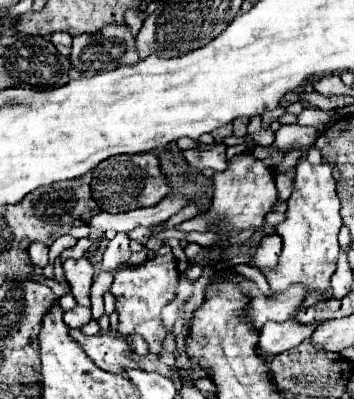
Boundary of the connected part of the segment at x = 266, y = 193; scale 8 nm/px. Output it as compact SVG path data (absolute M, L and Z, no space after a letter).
M251 154L235 156L225 172L213 174L213 184L215 184L215 194L211 208L205 214L205 220L209 222L225 220L239 232L249 228L261 228L265 224L265 216L271 212L271 208L277 202L273 170L259 164L259 160L255 160Z

